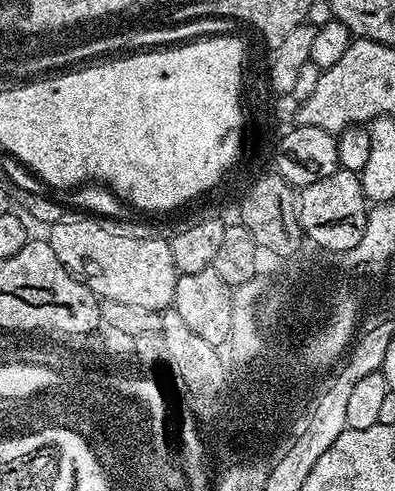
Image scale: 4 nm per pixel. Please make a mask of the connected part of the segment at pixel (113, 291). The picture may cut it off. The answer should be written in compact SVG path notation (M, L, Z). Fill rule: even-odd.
M77 215L71 223L54 223L48 242L58 255L58 263L66 267L85 287L105 302L126 303L126 307L146 307L160 313L169 308L176 290L177 272L174 251L160 237L131 237L115 233L99 220Z

